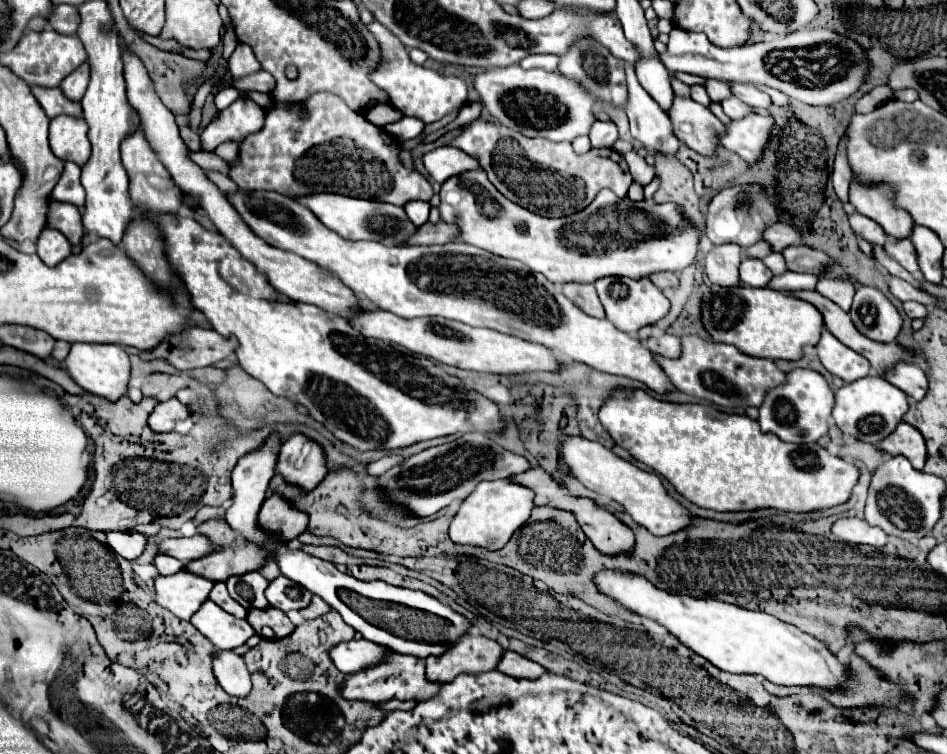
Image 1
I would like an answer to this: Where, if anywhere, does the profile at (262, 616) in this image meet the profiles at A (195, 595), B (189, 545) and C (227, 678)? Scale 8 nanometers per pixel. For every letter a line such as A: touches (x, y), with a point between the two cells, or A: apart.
A: apart
B: apart
C: apart

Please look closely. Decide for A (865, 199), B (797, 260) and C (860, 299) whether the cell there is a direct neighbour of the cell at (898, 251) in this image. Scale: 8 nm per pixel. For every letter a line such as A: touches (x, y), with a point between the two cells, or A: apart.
A: touches (899, 237)
B: apart
C: apart

